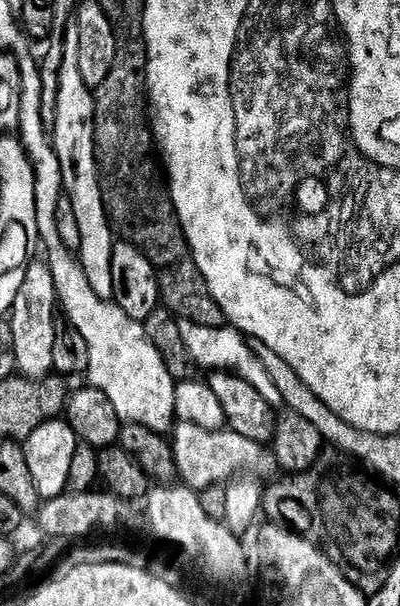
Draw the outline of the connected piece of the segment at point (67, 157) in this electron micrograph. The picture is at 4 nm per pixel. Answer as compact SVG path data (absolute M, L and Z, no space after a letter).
M68 25L63 32L63 54L59 72L59 90L55 108L55 124L50 134L55 146L57 163L61 163L61 179L66 204L73 217L77 219L81 233L81 245L77 256L89 279L89 287L97 291L103 301L114 298L113 291L113 236L111 221L107 217L107 205L103 202L103 183L99 176L99 164L95 158L95 95L92 89L81 79L81 54L77 52L77 27Z

